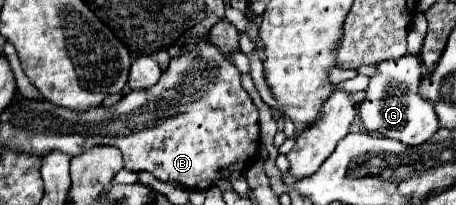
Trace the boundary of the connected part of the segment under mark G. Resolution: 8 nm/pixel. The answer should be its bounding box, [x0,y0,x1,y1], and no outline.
[359,52,439,146]

